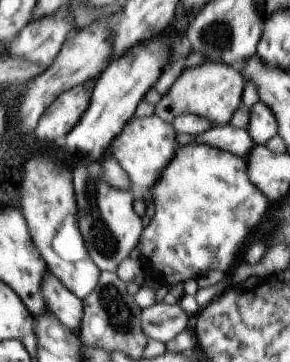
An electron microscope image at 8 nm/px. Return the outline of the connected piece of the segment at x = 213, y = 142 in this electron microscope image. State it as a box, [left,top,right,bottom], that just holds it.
[192,124,256,160]

